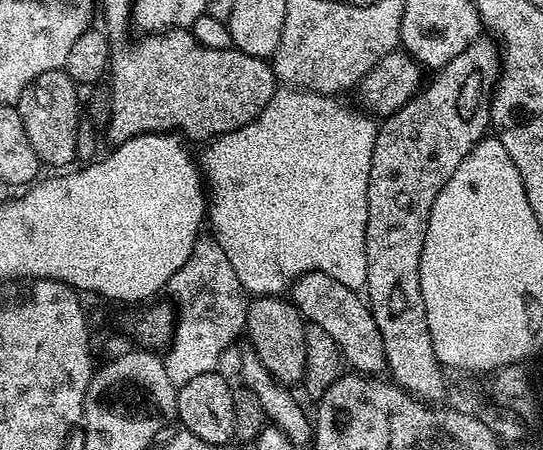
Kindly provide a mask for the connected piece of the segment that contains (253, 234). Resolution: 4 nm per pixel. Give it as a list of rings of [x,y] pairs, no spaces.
[[[293,87],[275,90],[272,101],[248,125],[232,133],[224,133],[205,144],[206,152],[200,155],[200,171],[208,184],[208,223],[209,234],[223,249],[239,278],[239,285],[250,297],[259,295],[281,296],[295,279],[310,271],[319,271],[334,277],[336,281],[350,284],[355,289],[366,286],[368,277],[368,257],[366,256],[366,226],[368,225],[368,173],[372,169],[372,149],[376,145],[379,124],[365,110],[357,106],[349,107],[341,103],[341,98],[333,95],[318,95],[315,91],[295,91]]]

